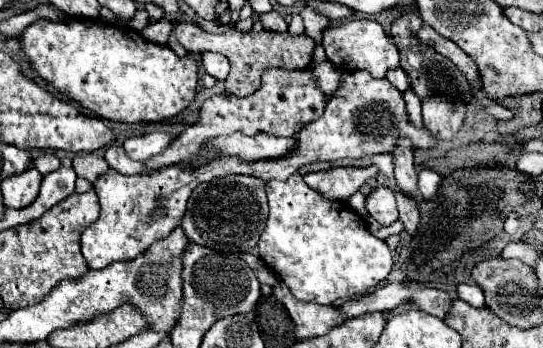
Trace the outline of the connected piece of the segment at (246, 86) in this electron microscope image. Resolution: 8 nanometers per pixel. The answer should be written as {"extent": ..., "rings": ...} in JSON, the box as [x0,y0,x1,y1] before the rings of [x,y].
{"extent":[175,21,315,97],"rings":[[[179,21],[175,25],[175,35],[189,53],[203,53],[203,51],[223,53],[231,63],[231,73],[225,81],[225,89],[227,93],[233,93],[237,97],[245,97],[257,91],[261,85],[261,73],[273,65],[283,69],[305,69],[313,57],[313,47],[315,47],[313,39],[309,39],[307,35],[291,37],[289,33],[273,33],[273,31],[241,33],[237,29],[229,29],[223,35],[215,35],[203,31],[199,25],[193,25],[191,21]]]}

